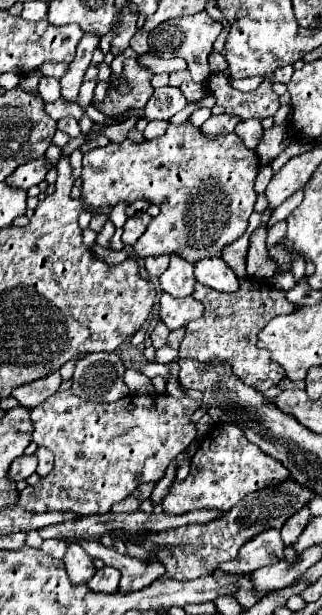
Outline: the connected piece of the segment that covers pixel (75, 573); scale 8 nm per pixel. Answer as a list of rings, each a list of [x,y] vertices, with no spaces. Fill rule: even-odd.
[[[75,543],[69,545],[63,563],[65,563],[67,575],[71,577],[73,585],[85,585],[95,575],[93,559],[87,553],[83,553],[83,549]]]

